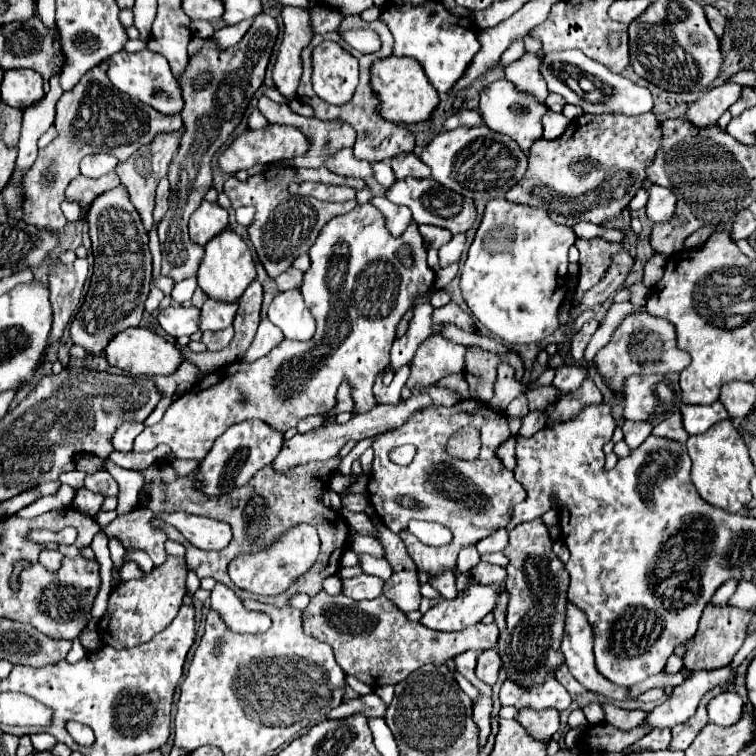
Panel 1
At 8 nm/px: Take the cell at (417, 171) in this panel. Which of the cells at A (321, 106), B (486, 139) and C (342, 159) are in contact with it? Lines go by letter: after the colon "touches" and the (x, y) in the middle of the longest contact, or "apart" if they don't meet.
A: touches (400, 154)
B: touches (426, 165)
C: apart

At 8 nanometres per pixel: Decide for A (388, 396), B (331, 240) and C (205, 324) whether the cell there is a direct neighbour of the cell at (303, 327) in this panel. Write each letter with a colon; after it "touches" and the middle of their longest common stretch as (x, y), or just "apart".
A: apart
B: touches (313, 318)
C: apart

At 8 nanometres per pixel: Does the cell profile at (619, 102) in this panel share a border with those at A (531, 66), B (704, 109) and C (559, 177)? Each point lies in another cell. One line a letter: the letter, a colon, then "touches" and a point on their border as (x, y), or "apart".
A: touches (543, 76)
B: apart
C: touches (618, 113)

